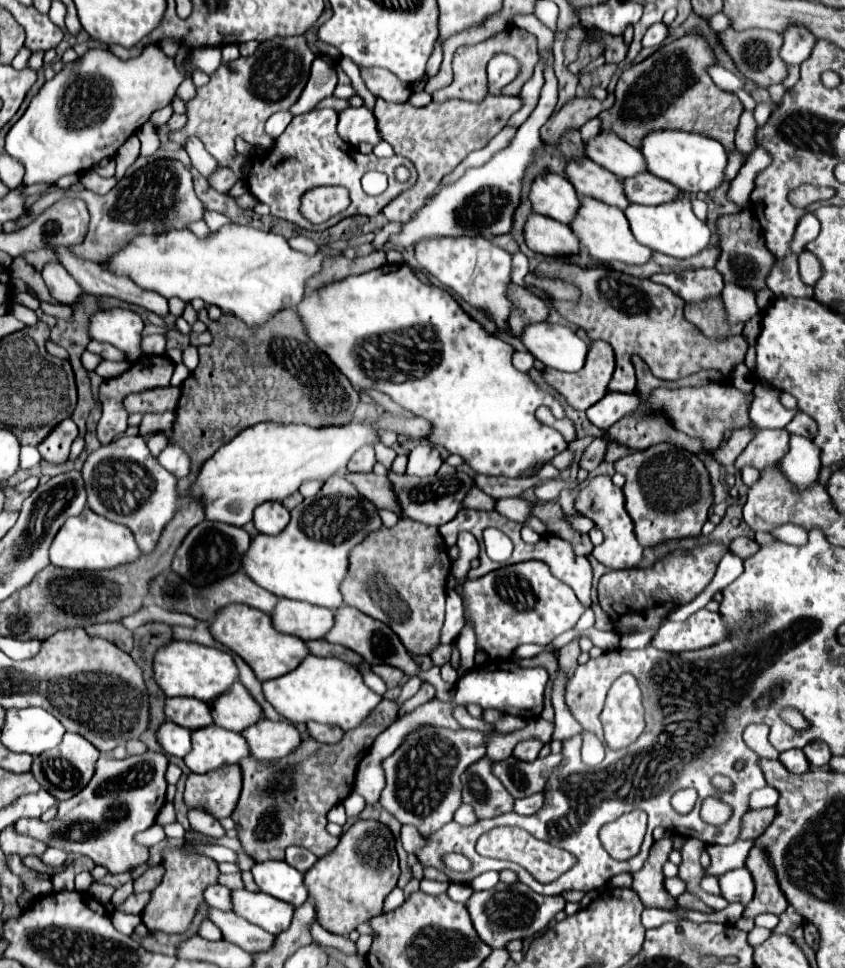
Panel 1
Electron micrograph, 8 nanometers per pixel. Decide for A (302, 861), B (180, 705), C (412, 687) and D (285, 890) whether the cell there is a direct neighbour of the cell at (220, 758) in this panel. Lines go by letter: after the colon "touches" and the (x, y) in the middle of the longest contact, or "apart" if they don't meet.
A: apart
B: touches (204, 727)
C: apart
D: apart

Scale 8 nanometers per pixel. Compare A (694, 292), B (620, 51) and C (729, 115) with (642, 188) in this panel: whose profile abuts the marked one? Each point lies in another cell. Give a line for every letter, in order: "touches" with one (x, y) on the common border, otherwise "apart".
A: apart
B: apart
C: apart

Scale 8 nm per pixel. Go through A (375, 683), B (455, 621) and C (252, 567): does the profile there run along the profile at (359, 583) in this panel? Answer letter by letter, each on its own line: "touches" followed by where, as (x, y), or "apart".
A: apart
B: touches (444, 616)
C: touches (348, 563)

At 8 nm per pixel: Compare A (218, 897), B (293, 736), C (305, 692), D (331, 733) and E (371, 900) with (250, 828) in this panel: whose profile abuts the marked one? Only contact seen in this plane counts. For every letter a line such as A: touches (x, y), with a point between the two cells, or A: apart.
A: apart
B: touches (279, 758)
C: touches (364, 719)
D: touches (321, 742)
E: touches (331, 851)

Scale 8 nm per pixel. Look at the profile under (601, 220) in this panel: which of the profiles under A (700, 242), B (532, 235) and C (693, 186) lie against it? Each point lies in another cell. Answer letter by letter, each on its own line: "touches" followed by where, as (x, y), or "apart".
A: touches (634, 235)
B: touches (575, 235)
C: apart

